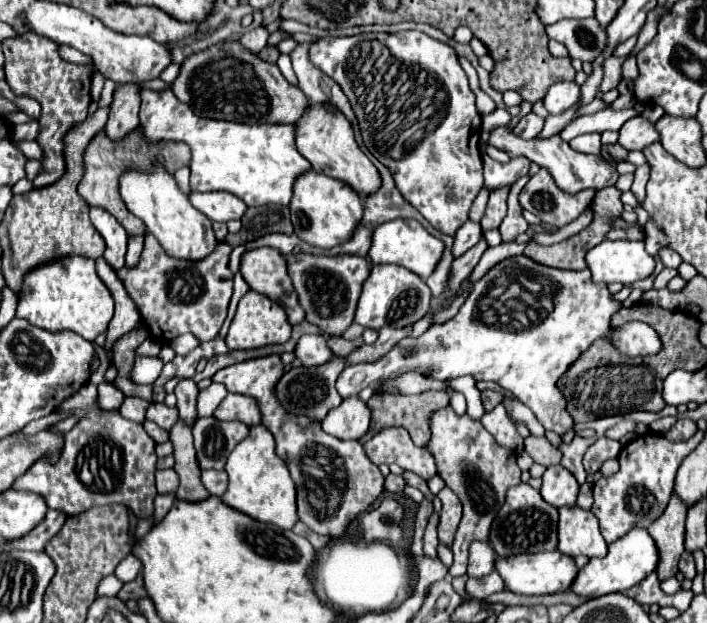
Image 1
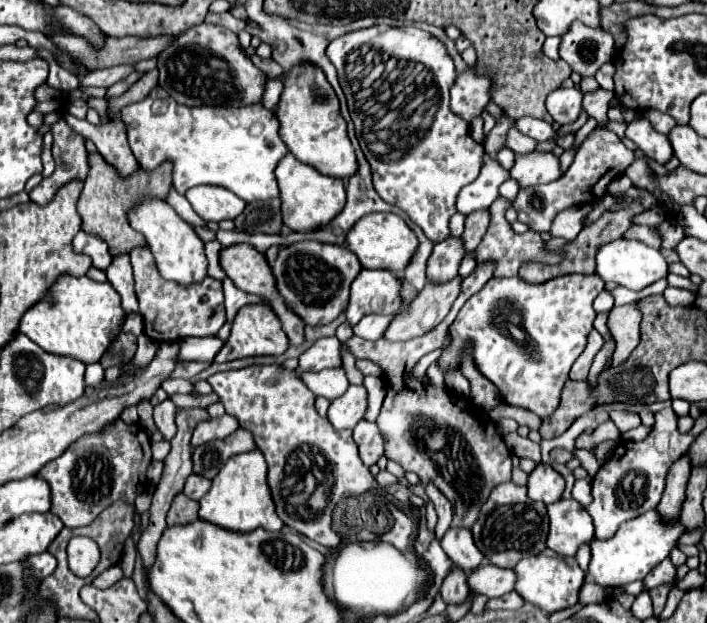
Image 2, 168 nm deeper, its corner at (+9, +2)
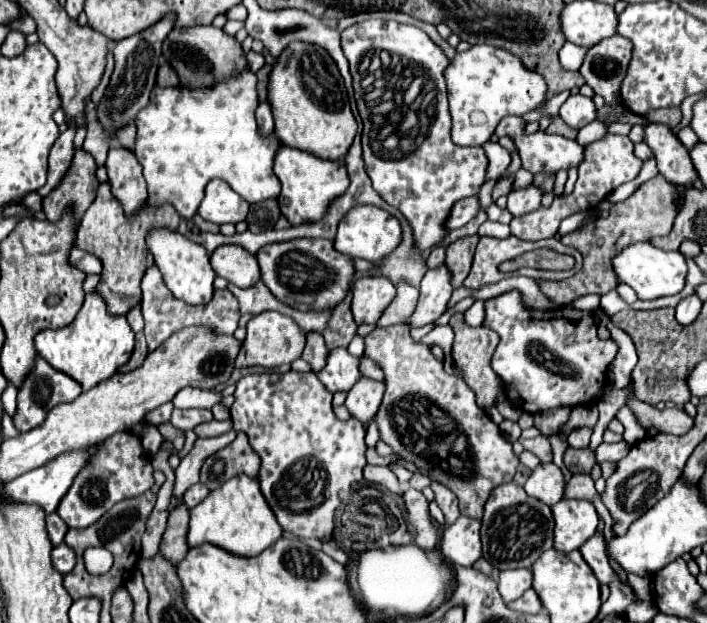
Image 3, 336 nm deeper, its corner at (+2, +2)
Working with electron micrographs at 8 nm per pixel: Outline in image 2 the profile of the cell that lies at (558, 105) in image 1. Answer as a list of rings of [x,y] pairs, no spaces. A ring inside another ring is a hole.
[[[559,86],[547,96],[545,106],[547,106],[547,112],[551,114],[551,118],[555,122],[569,124],[569,122],[573,122],[579,116],[581,98],[583,98],[583,94],[577,88]]]

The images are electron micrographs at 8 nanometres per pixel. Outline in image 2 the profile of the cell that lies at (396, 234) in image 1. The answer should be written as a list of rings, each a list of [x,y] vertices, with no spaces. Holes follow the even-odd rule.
[[[373,212],[361,218],[353,226],[353,230],[349,230],[347,248],[357,254],[363,268],[385,268],[397,274],[409,266],[411,258],[419,248],[419,240],[401,216],[389,214],[389,212]]]

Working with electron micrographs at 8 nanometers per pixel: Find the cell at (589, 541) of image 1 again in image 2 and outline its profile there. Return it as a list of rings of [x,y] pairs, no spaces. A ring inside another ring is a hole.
[[[573,498],[559,500],[547,506],[549,512],[549,536],[547,546],[561,556],[575,556],[583,544],[595,538],[593,520],[587,510]]]

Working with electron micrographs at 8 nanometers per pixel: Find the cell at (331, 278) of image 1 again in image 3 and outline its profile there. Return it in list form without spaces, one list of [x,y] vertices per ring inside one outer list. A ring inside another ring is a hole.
[[[290,240],[280,244],[266,244],[256,252],[262,282],[284,304],[296,310],[326,310],[342,302],[350,290],[354,274],[352,258],[334,250],[332,240]]]

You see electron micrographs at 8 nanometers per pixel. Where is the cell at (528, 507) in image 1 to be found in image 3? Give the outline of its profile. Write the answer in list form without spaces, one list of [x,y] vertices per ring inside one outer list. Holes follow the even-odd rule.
[[[508,482],[492,490],[482,518],[482,558],[488,560],[496,570],[530,568],[542,552],[550,550],[554,544],[554,518],[552,510],[528,496],[522,486]]]

